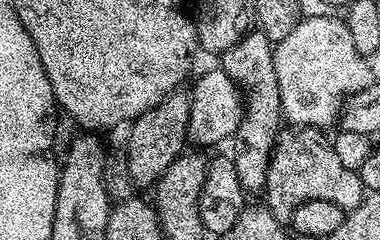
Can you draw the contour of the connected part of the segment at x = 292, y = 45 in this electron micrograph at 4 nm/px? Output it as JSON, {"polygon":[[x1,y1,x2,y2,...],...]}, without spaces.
{"polygon":[[307,16,299,20,288,38,273,45,282,115,291,125,325,130,339,119,346,97,358,92,362,64,354,60,356,48,350,48,352,34,345,19,337,20,336,16]]}

